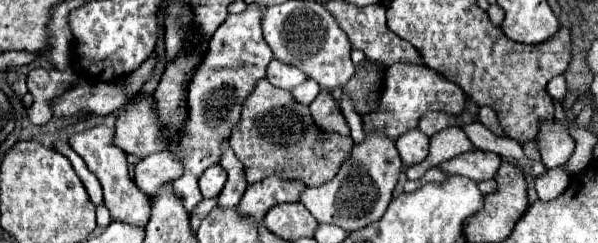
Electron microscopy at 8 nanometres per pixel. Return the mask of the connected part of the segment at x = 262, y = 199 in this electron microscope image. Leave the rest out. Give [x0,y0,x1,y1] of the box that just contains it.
[238,174,306,220]

